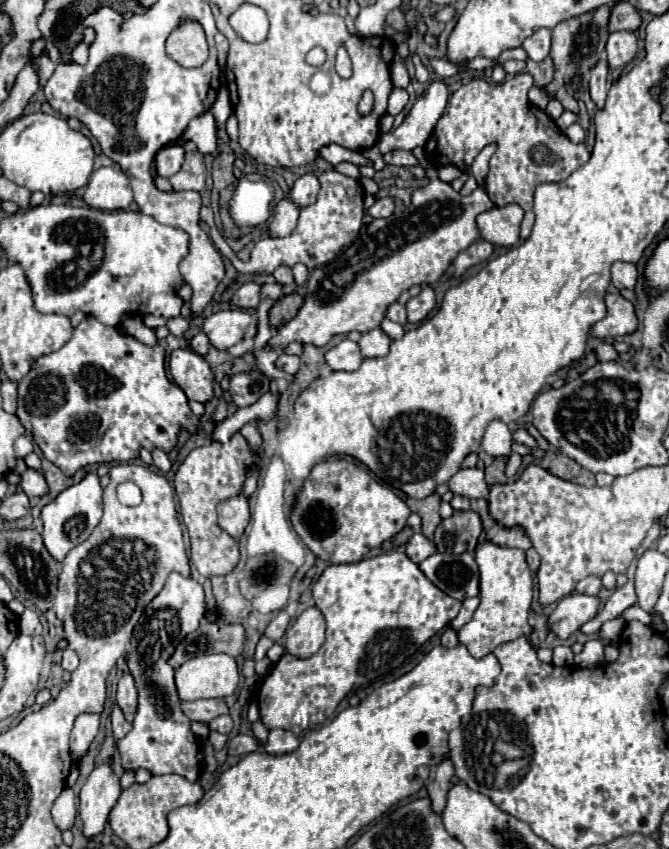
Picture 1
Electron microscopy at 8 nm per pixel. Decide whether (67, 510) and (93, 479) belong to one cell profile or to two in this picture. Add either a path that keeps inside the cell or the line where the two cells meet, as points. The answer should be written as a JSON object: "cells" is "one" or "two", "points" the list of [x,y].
{"cells":"one","points":[[73,493]]}

